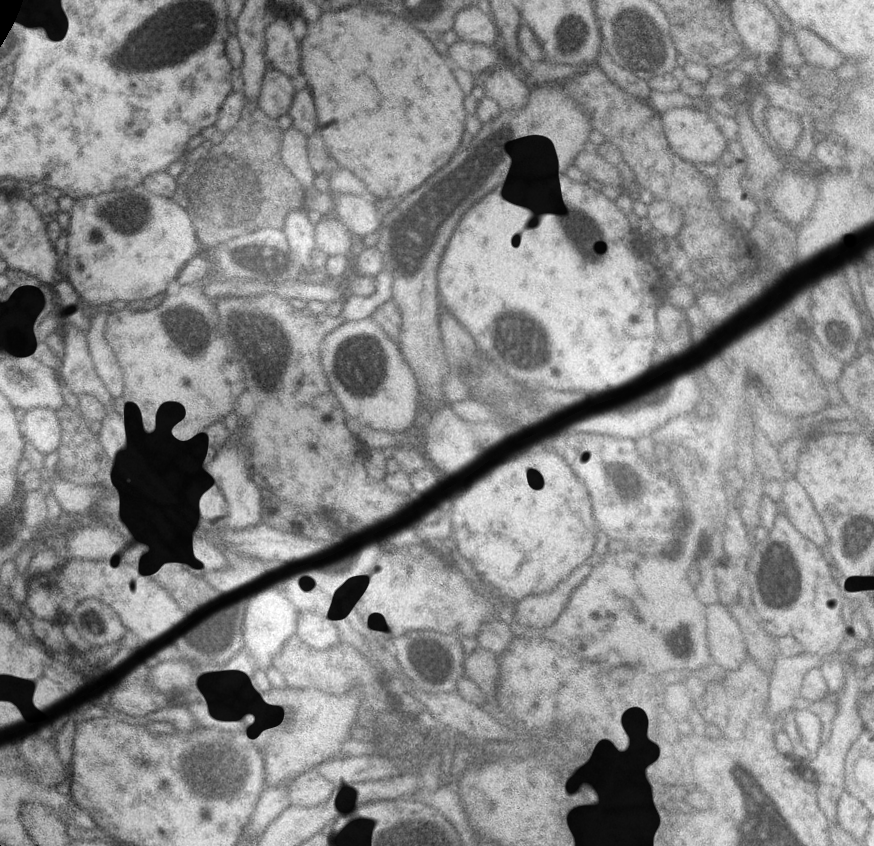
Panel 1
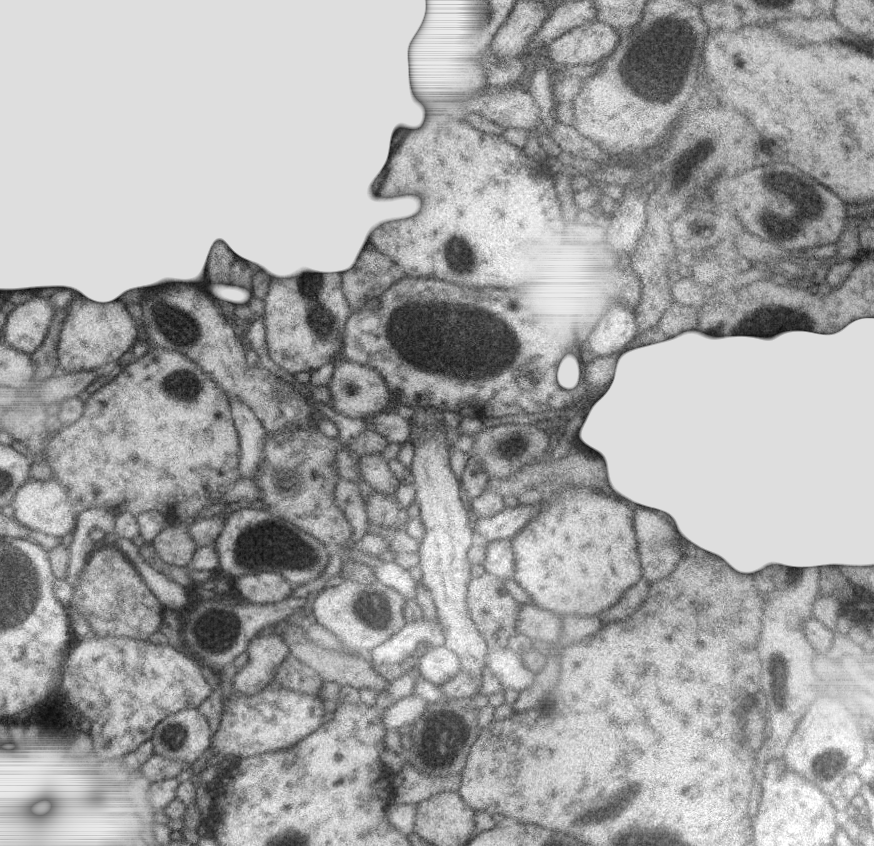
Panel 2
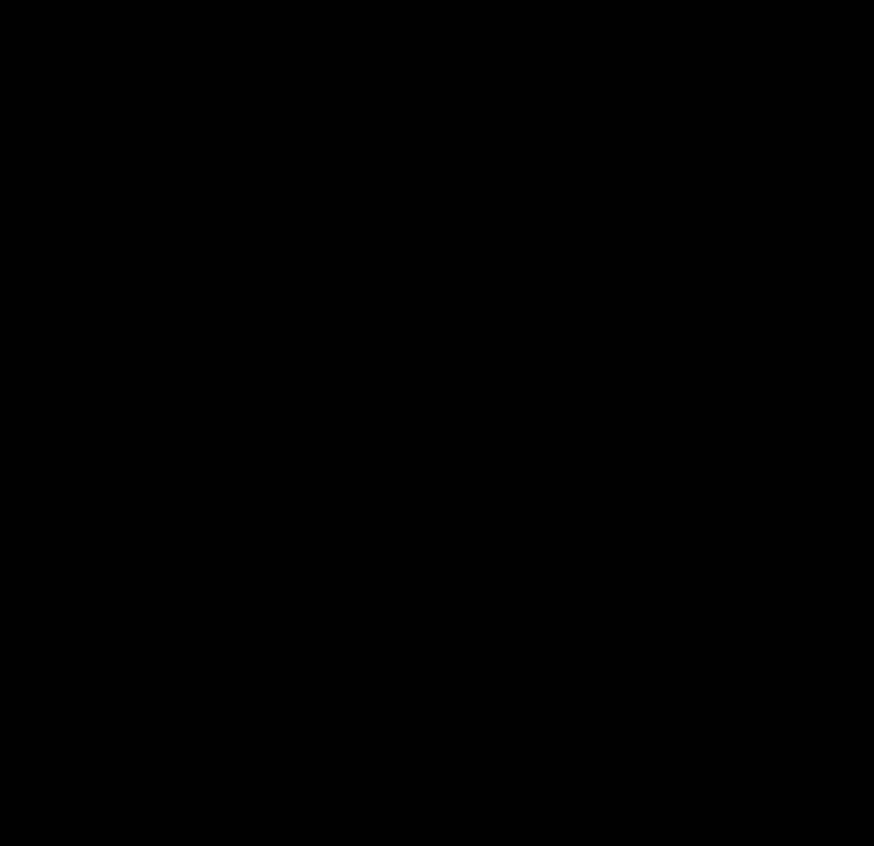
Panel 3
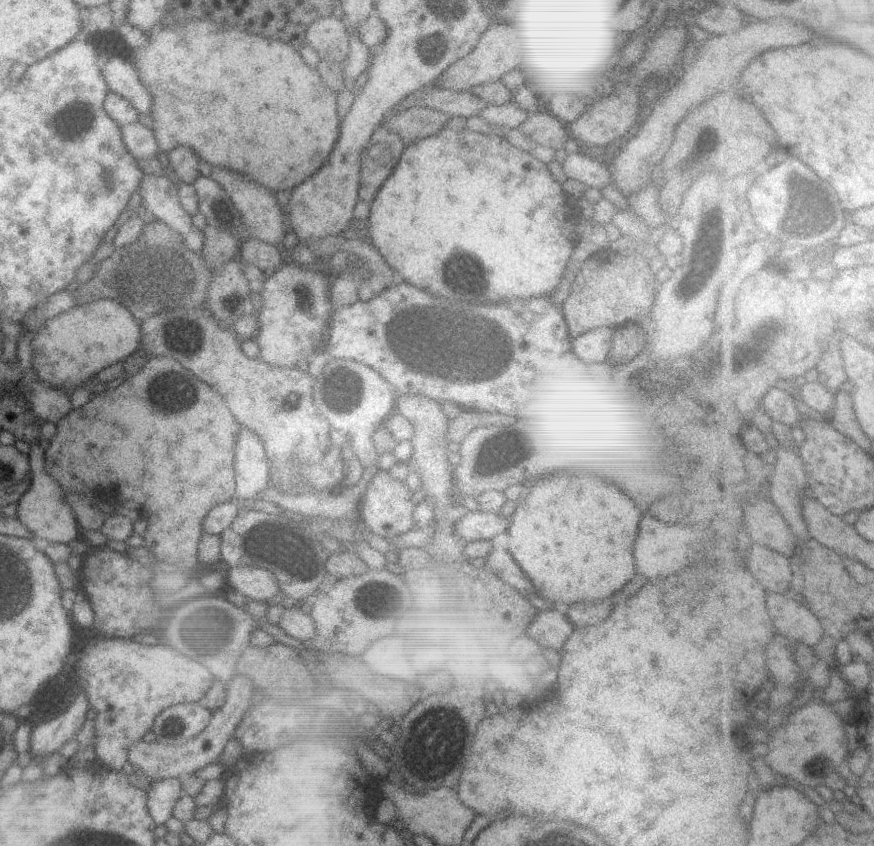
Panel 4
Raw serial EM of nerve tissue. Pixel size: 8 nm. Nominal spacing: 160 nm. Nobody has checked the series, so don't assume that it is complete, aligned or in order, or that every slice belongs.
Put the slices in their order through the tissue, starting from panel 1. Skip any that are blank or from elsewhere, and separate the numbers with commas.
1, 4, 2

